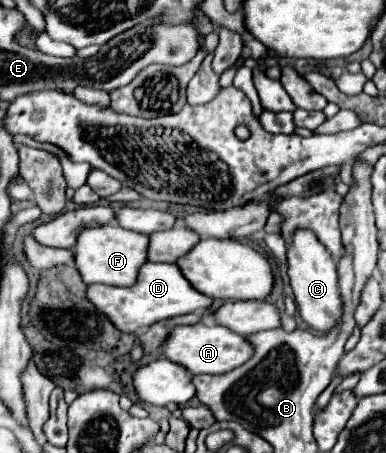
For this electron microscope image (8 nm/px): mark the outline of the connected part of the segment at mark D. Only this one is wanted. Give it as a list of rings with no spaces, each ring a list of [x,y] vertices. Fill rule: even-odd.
[[[146,262],[140,272],[136,284],[128,288],[120,286],[108,286],[108,284],[90,284],[86,288],[88,302],[94,304],[94,308],[108,316],[112,320],[114,328],[118,330],[128,330],[128,332],[140,332],[148,326],[152,326],[158,320],[166,320],[172,316],[180,314],[190,314],[190,312],[202,312],[210,308],[212,298],[196,292],[192,284],[180,274],[176,264],[152,264]]]

